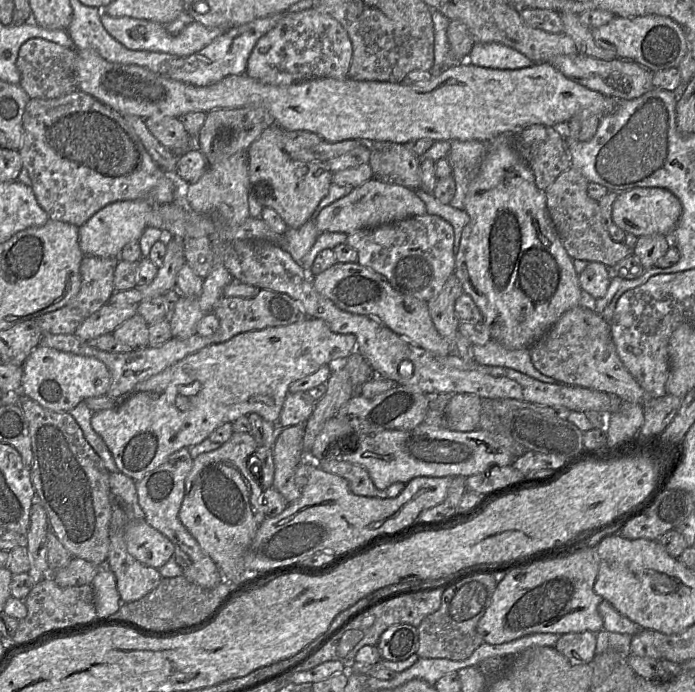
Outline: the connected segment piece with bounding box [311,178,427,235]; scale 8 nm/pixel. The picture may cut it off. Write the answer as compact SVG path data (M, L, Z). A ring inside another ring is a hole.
M372 178L354 188L348 195L315 212L311 219L315 219L320 233L343 232L348 235L425 214L425 203L416 195L415 190Z

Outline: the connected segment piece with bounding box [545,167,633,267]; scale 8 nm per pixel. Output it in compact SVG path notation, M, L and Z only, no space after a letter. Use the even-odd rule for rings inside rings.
M570 167L545 191L547 209L562 244L572 259L597 261L613 267L620 260L631 256L633 248L611 238L603 224L598 203L588 196L588 184L589 181L577 169Z

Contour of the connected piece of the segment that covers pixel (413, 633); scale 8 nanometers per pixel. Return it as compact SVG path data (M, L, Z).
M410 624L392 625L382 633L377 646L382 659L403 661L418 650L418 630Z

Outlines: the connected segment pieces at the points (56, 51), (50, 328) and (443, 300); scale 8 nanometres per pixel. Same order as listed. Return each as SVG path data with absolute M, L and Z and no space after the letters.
M34 38L19 49L16 66L20 73L19 85L29 98L51 99L78 89L76 77L76 50L46 39Z
M85 256L80 265L81 288L63 307L40 315L35 318L35 322L42 330L43 334L74 334L76 329L92 314L108 303L110 297L116 291L114 288L114 272L119 257L97 257Z
M451 274L441 290L428 301L428 311L438 333L451 345L454 353L454 342L461 322L455 313L455 302L463 294L463 288L455 274Z

